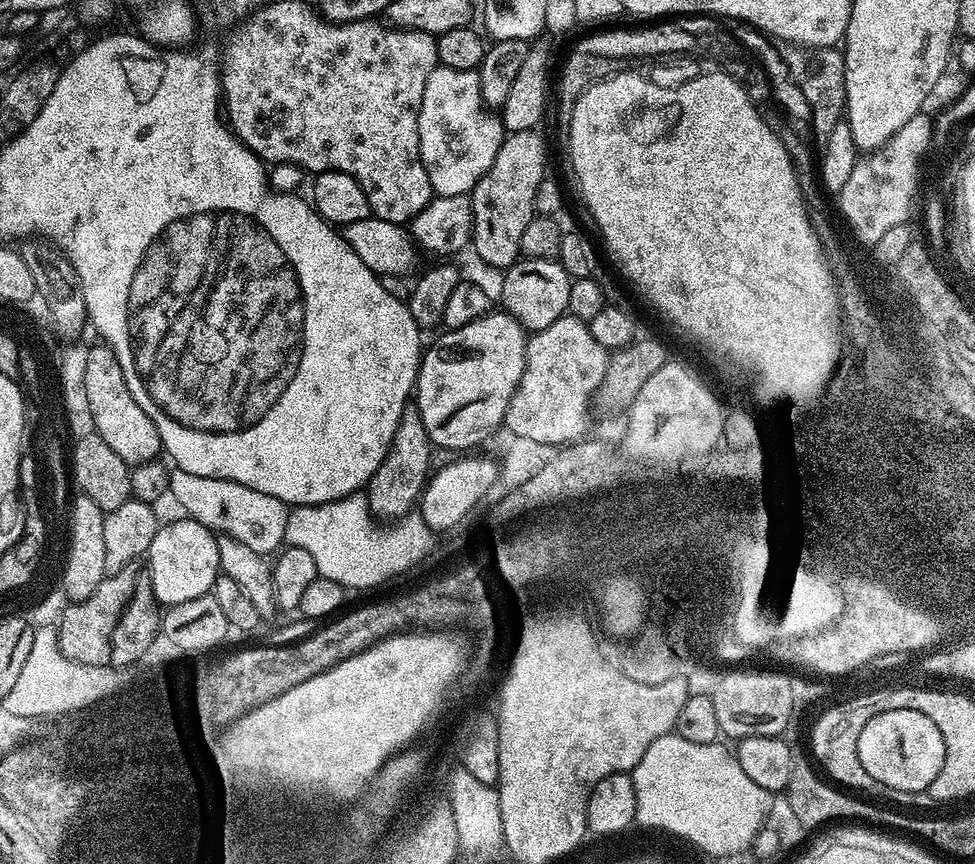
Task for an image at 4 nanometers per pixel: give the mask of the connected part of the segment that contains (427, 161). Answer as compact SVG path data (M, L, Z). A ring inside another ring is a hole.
M436 67L430 78L426 78L426 90L422 90L422 102L416 117L422 166L426 166L433 193L437 196L468 196L472 187L490 170L506 135L503 120L489 111L484 103L479 71Z

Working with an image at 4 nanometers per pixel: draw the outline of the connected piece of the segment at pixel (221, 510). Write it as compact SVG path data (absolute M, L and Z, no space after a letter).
M172 470L168 474L168 496L176 499L187 519L198 521L213 534L236 539L254 551L272 554L284 544L290 508L270 494L258 494L258 490L250 490L250 486L222 478L202 478L202 474Z

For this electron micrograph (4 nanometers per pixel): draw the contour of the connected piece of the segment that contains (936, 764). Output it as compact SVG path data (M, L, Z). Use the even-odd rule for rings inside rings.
M918 710L878 712L858 734L858 762L862 762L869 781L877 780L884 788L927 793L934 778L938 778L938 770L942 770L942 762L946 762L944 732Z

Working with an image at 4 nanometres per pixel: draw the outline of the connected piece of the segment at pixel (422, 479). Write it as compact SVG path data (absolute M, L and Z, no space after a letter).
M414 406L405 408L398 429L391 440L391 450L387 452L382 465L366 485L368 509L371 510L373 517L380 520L397 520L413 509L411 506L415 500L417 503L428 478L430 450L432 451L432 443L422 424L420 411Z

